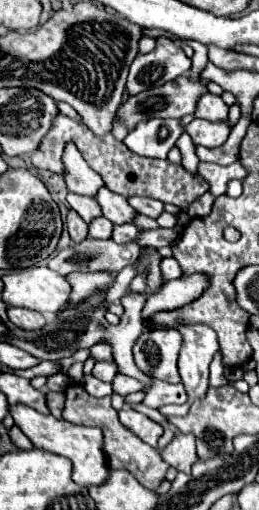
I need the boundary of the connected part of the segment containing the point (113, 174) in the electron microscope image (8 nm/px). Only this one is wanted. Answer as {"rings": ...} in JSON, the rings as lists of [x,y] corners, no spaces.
{"rings":[[[59,114],[59,118],[55,120],[55,126],[51,128],[51,132],[47,134],[47,140],[41,142],[39,150],[31,156],[33,166],[43,168],[43,170],[51,170],[57,174],[63,174],[63,162],[61,162],[61,154],[63,154],[63,146],[65,142],[73,140],[77,144],[77,148],[81,150],[83,158],[87,160],[87,164],[103,178],[105,186],[121,196],[149,196],[161,202],[169,202],[179,206],[181,210],[185,210],[191,202],[195,202],[203,192],[209,190],[209,184],[203,178],[195,178],[191,176],[183,166],[175,166],[169,160],[151,160],[151,158],[143,158],[133,154],[131,150],[127,150],[127,146],[123,142],[117,142],[113,138],[113,134],[107,134],[103,138],[95,138],[87,126],[77,124],[75,120]]]}

